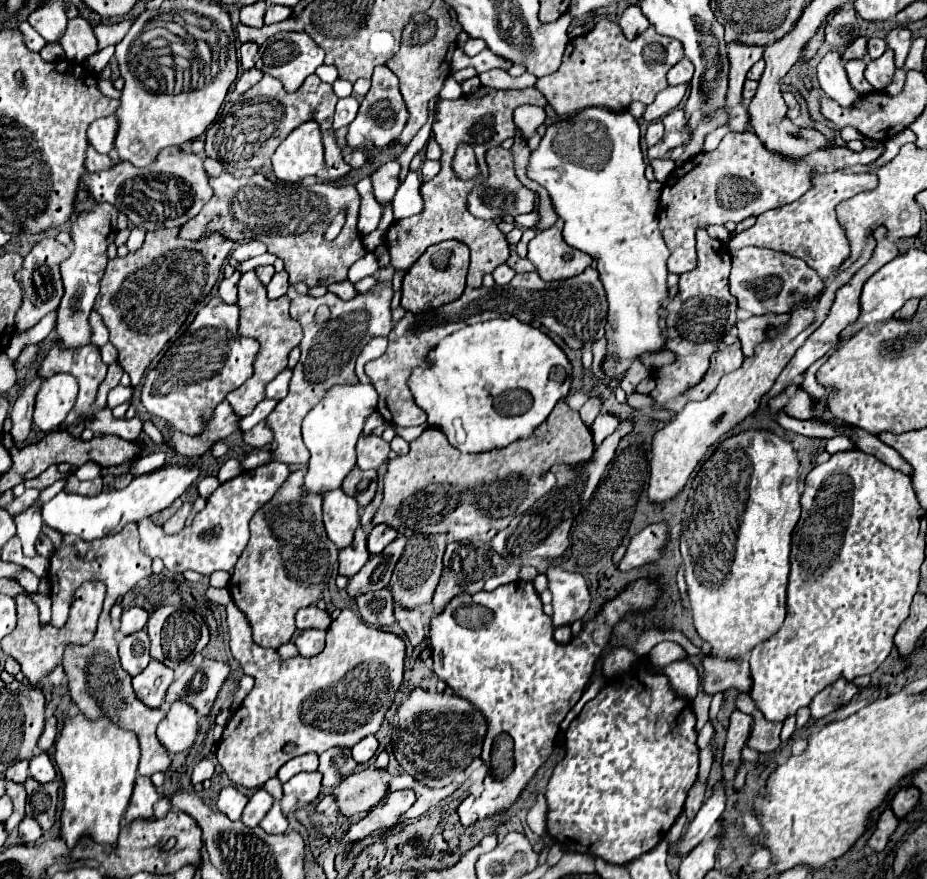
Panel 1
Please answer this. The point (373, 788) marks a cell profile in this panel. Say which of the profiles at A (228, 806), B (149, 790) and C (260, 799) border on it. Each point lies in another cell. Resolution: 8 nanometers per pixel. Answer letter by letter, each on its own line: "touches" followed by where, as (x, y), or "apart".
A: apart
B: apart
C: apart

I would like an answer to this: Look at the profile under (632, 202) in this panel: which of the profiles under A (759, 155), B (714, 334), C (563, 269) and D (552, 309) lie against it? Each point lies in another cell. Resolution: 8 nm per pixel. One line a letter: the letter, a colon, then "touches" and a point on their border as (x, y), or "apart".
A: touches (661, 232)
B: touches (666, 338)
C: touches (569, 244)
D: touches (606, 300)

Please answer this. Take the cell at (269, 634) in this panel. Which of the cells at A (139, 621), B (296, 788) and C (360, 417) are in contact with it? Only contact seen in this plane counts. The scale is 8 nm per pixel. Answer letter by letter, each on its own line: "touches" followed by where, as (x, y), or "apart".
A: apart
B: apart
C: touches (304, 487)

